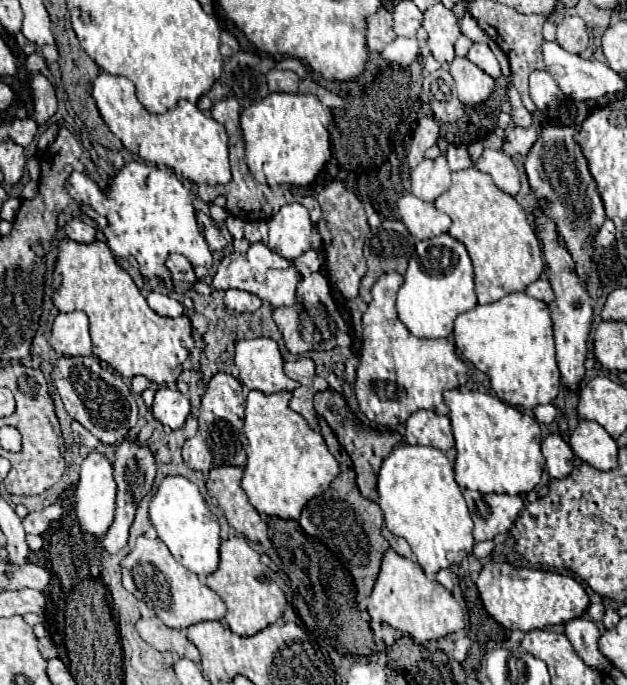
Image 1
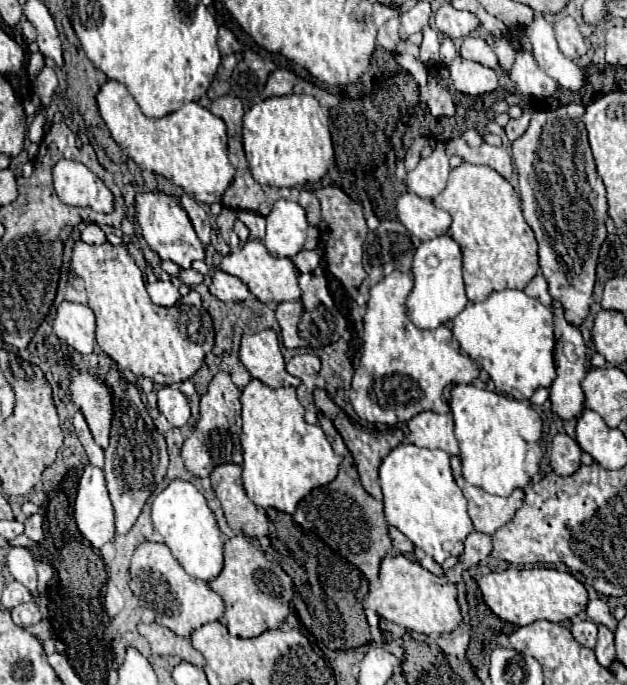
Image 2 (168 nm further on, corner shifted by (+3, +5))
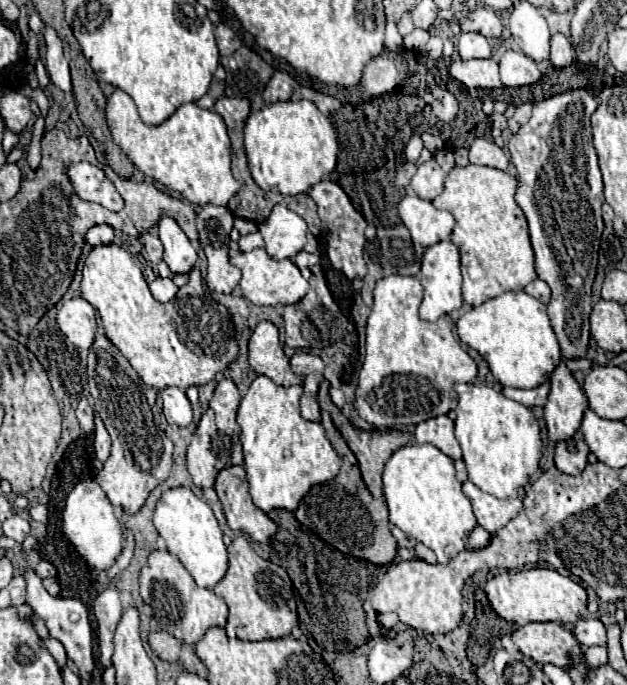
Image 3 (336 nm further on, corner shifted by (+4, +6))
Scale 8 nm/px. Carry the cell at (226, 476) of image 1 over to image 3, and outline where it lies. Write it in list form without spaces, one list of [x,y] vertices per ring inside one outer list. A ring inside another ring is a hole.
[[[244,467],[222,469],[216,479],[216,493],[224,505],[224,515],[232,531],[242,531],[258,543],[276,535],[278,525],[252,503]]]

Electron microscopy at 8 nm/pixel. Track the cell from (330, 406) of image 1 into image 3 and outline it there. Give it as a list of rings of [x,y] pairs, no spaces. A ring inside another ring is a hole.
[[[322,381],[322,383],[320,383],[320,391],[318,391],[318,403],[320,403],[320,407],[332,415],[332,421],[334,421],[336,429],[342,433],[342,437],[344,437],[346,443],[348,443],[348,447],[350,447],[352,453],[356,455],[356,459],[358,459],[358,463],[360,463],[362,479],[364,479],[364,483],[368,485],[370,493],[372,493],[376,499],[384,499],[384,495],[382,495],[382,469],[384,469],[388,457],[390,457],[396,449],[400,449],[402,445],[406,445],[408,441],[412,441],[410,433],[396,429],[388,429],[385,431],[356,429],[356,427],[342,415],[342,411],[330,401],[328,389],[330,389],[330,383],[328,383],[328,381]]]

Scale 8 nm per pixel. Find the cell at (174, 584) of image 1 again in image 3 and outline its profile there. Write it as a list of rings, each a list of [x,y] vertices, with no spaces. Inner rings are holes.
[[[168,551],[150,553],[148,563],[140,573],[140,595],[144,603],[154,609],[154,619],[160,629],[172,633],[176,639],[188,645],[196,645],[210,627],[224,627],[228,619],[228,607],[222,597],[210,589],[200,589],[178,557],[170,555]]]

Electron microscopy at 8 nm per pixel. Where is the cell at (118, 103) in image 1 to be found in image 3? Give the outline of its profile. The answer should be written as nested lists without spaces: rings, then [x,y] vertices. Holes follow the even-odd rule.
[[[116,89],[108,97],[106,119],[114,143],[128,155],[128,159],[144,175],[162,183],[166,189],[180,193],[196,205],[228,205],[230,197],[238,193],[240,183],[230,171],[230,139],[224,119],[196,103],[186,103],[160,125],[142,123],[134,101],[128,93]]]

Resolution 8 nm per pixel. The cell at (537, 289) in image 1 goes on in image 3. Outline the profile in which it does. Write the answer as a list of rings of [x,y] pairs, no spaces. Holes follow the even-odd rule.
[[[534,279],[524,291],[526,291],[528,295],[536,297],[536,299],[542,301],[542,303],[548,303],[548,301],[550,301],[550,287],[548,287],[542,279]]]

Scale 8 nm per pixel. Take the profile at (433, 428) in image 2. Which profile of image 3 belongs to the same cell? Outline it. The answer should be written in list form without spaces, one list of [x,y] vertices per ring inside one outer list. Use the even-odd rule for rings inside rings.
[[[446,415],[418,423],[416,431],[414,431],[414,439],[418,445],[430,443],[430,445],[438,447],[442,453],[446,453],[448,457],[462,459],[460,443],[454,437],[454,421]]]

